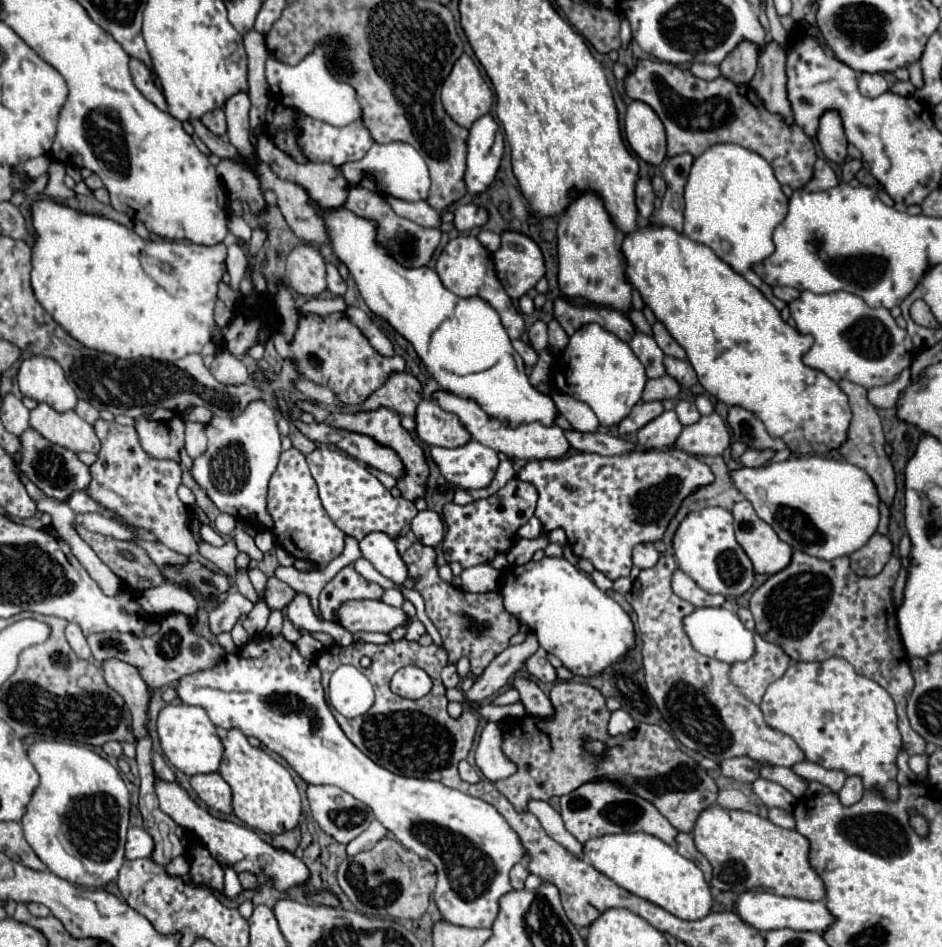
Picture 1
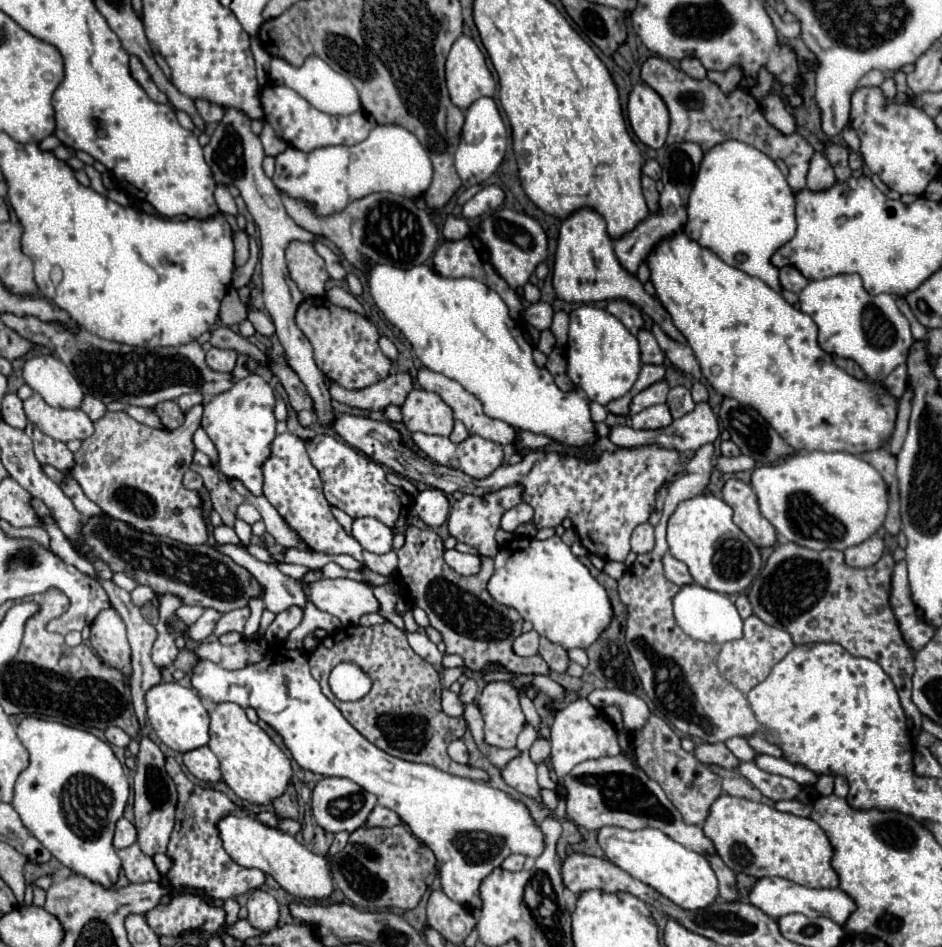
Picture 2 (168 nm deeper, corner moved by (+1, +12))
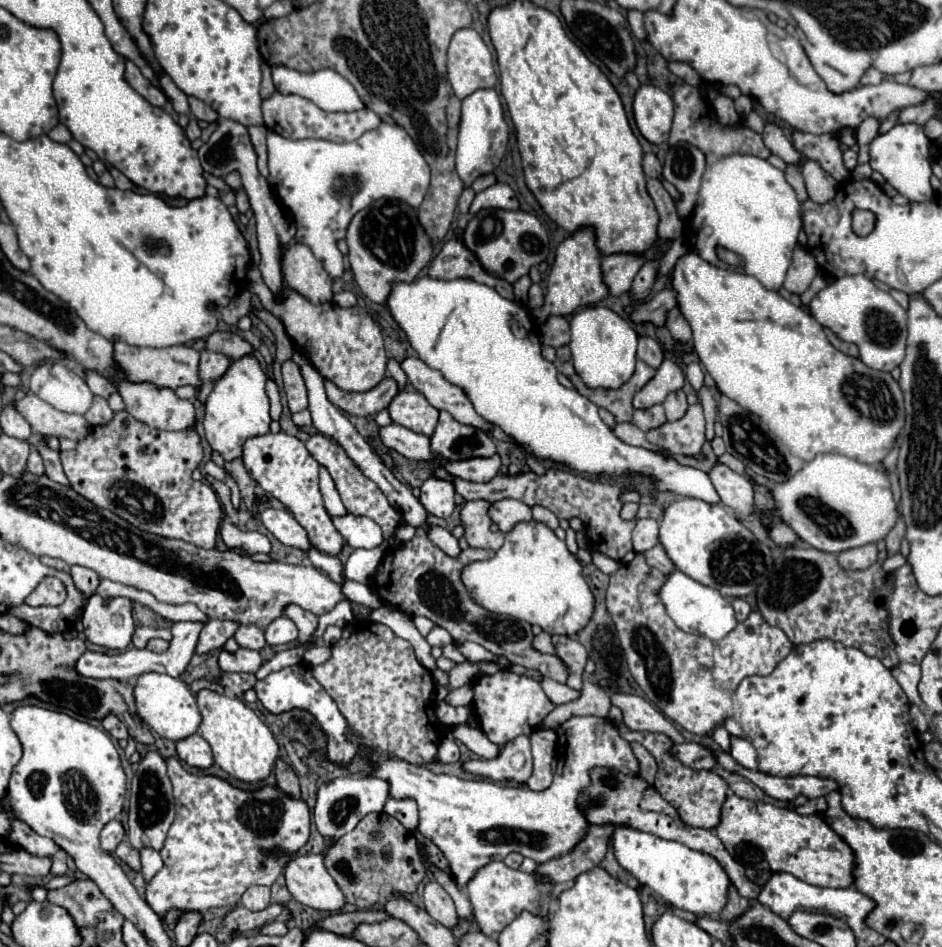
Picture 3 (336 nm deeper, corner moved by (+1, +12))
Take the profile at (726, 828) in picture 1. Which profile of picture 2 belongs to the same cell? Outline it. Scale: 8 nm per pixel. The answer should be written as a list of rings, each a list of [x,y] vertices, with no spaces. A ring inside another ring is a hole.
[[[722,794],[712,804],[702,828],[714,842],[718,856],[736,874],[744,872],[756,878],[780,876],[806,888],[838,888],[840,884],[830,862],[834,848],[826,832],[812,818],[800,818],[762,802]]]

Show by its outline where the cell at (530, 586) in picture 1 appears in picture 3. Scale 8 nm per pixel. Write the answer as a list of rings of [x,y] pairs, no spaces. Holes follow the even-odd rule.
[[[534,520],[516,524],[492,560],[466,566],[462,582],[486,610],[538,624],[548,634],[576,636],[592,620],[594,596],[582,576],[582,564],[568,552],[566,542]]]

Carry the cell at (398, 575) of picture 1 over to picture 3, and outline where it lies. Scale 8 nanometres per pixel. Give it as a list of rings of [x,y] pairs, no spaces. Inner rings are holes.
[[[346,514],[340,518],[332,518],[336,530],[344,536],[346,544],[352,548],[378,548],[384,542],[384,534],[380,526],[366,518],[366,516],[354,516]]]

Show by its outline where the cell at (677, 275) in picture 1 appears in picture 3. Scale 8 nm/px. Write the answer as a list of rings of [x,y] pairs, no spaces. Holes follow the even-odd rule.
[[[686,252],[678,258],[672,272],[672,290],[676,292],[680,312],[684,312],[692,328],[694,350],[706,372],[714,378],[716,388],[730,400],[736,400],[744,410],[760,416],[794,456],[812,460],[822,452],[838,452],[864,464],[884,460],[904,426],[902,392],[888,372],[872,370],[858,358],[838,352],[814,316],[790,304],[778,292],[764,288],[754,276],[716,268],[696,256],[696,252]],[[850,376],[852,394],[844,394]]]

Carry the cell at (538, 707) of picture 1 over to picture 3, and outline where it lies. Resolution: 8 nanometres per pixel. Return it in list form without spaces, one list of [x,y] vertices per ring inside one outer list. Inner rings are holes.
[[[416,528],[414,538],[406,542],[406,546],[394,548],[388,556],[384,556],[374,578],[374,588],[386,604],[402,610],[408,616],[418,616],[418,614],[426,616],[436,626],[448,630],[456,644],[476,642],[484,646],[488,652],[502,656],[512,664],[520,664],[528,670],[538,670],[546,678],[566,682],[568,670],[564,662],[554,654],[540,654],[532,648],[534,634],[528,622],[516,620],[512,616],[500,616],[496,612],[488,612],[486,608],[480,608],[480,604],[476,604],[472,596],[468,596],[468,590],[460,580],[460,572],[468,564],[490,560],[492,556],[494,556],[492,550],[468,548],[462,550],[458,558],[450,558],[440,548],[436,548],[436,544],[432,544],[424,528]]]

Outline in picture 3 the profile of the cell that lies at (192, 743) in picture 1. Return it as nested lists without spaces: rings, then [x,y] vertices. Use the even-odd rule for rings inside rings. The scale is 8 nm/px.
[[[156,672],[142,674],[138,676],[134,686],[134,698],[136,698],[138,716],[166,740],[172,740],[172,742],[184,740],[196,734],[202,724],[196,698],[180,678],[172,678],[168,674],[156,674]]]

